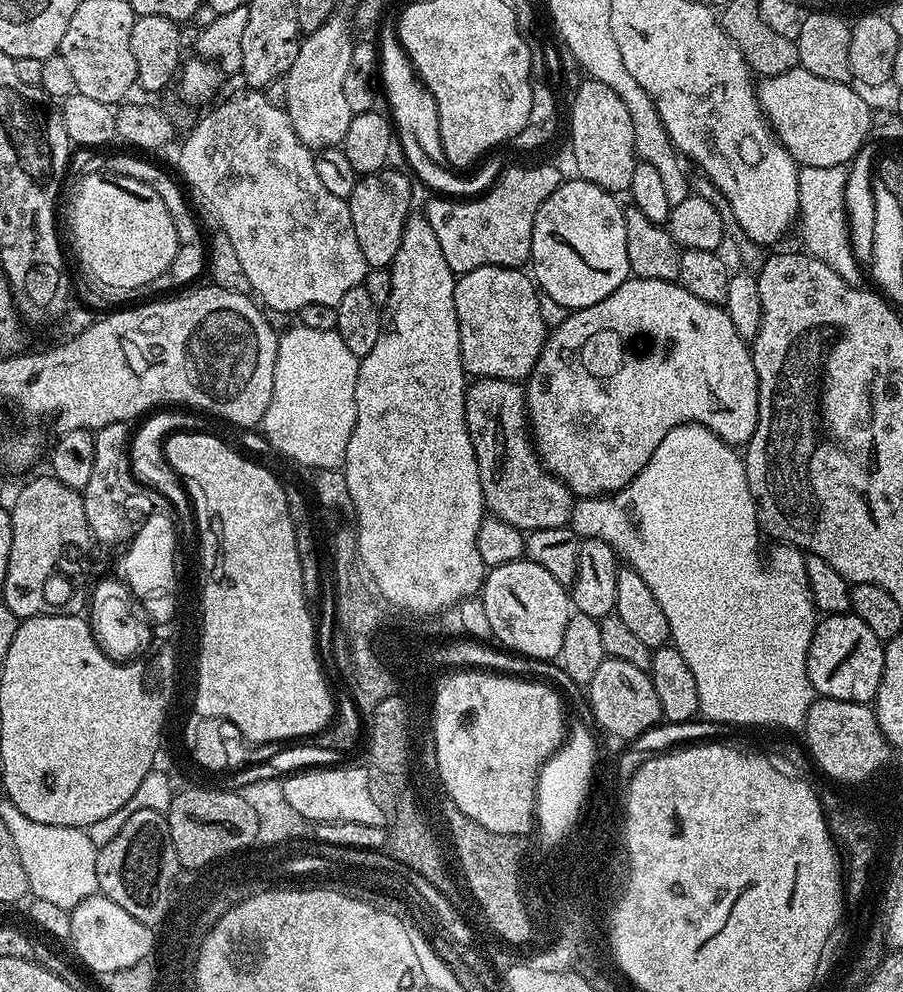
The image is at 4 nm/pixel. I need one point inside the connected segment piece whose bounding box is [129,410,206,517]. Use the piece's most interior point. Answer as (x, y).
(147, 461)

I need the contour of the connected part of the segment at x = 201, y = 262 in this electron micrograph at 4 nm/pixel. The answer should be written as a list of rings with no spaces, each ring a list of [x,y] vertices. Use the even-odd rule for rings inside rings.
[[[108,156],[104,160],[105,173],[113,176],[125,176],[134,178],[138,182],[146,182],[166,202],[166,210],[170,210],[170,218],[174,222],[174,230],[178,234],[178,250],[174,254],[174,262],[154,282],[139,288],[138,292],[144,298],[156,298],[161,294],[172,294],[177,290],[187,289],[195,285],[200,275],[205,275],[206,265],[209,263],[209,249],[206,247],[206,232],[190,203],[189,197],[184,197],[185,189],[178,183],[177,177],[171,176],[168,172],[163,172],[156,164],[151,164],[148,160],[139,160],[136,156]],[[176,180],[177,184],[176,185]],[[196,280],[196,281],[195,281]],[[188,284],[188,285],[187,285]]]

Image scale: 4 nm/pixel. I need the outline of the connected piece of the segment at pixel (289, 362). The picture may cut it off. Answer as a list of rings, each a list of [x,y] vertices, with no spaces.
[[[293,326],[278,339],[278,354],[274,362],[274,390],[270,406],[262,421],[262,429],[268,440],[284,456],[289,456],[297,465],[320,469],[339,469],[344,462],[346,446],[356,425],[356,383],[360,361],[334,332],[310,330]]]

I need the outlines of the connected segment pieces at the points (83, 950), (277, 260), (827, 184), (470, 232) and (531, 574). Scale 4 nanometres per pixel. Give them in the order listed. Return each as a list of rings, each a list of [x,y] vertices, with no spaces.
[[[99,894],[86,897],[71,909],[70,930],[70,944],[76,947],[77,958],[92,974],[122,971],[142,961],[153,949],[153,929],[126,914],[118,902],[110,902],[110,898]]]
[[[247,86],[241,89],[241,92],[230,93],[221,104],[213,103],[208,109],[213,108],[189,130],[176,156],[179,175],[182,180],[184,175],[183,183],[192,192],[200,189],[215,209],[215,216],[249,279],[251,291],[265,309],[296,314],[302,306],[311,304],[338,305],[346,290],[363,285],[369,270],[362,250],[358,250],[358,238],[354,238],[348,202],[330,194],[319,180],[318,170],[314,170],[313,149],[306,147],[298,134],[294,134],[287,111],[270,106],[263,91]]]
[[[848,165],[801,167],[798,174],[798,232],[804,239],[803,251],[810,256],[817,256],[838,278],[846,278],[846,282],[859,285],[862,266],[854,258],[854,250],[850,246],[848,233],[848,215],[846,214],[846,178]]]
[[[536,164],[533,168],[508,168],[503,169],[502,175],[497,179],[496,183],[488,189],[487,192],[475,198],[432,198],[426,209],[426,215],[430,222],[430,227],[434,229],[434,235],[438,238],[438,243],[442,246],[442,255],[446,257],[446,266],[450,266],[450,270],[457,274],[463,274],[470,270],[478,270],[482,266],[502,266],[503,268],[520,268],[529,263],[532,254],[532,235],[534,234],[534,218],[538,214],[538,210],[542,206],[542,202],[546,202],[546,198],[550,198],[550,194],[554,194],[554,190],[558,190],[558,186],[562,183],[562,175],[552,164]]]
[[[521,558],[491,569],[484,577],[482,599],[493,637],[500,639],[505,649],[532,660],[555,661],[559,657],[566,622],[574,609],[569,589],[538,562]]]

